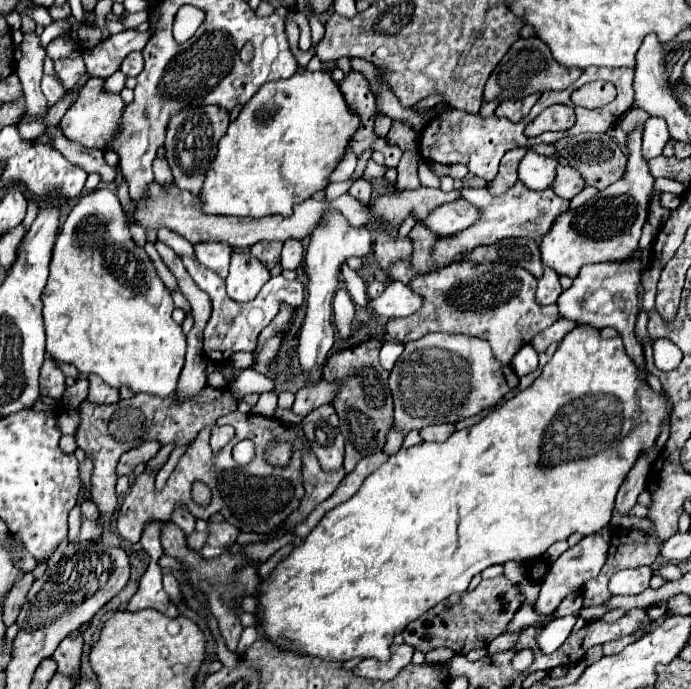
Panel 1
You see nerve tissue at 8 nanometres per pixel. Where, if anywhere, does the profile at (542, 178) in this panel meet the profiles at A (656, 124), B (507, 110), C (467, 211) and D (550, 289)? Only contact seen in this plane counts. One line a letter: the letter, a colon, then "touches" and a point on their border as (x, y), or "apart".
A: apart
B: apart
C: apart
D: apart

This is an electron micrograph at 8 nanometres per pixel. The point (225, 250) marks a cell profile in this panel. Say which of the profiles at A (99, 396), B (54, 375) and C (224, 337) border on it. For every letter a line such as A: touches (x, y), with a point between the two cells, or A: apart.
A: apart
B: apart
C: touches (203, 265)

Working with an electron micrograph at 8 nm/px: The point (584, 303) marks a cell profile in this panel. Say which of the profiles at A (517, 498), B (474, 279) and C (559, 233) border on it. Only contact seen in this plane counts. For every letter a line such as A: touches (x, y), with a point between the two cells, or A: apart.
A: touches (630, 357)
B: touches (557, 311)
C: touches (604, 261)

